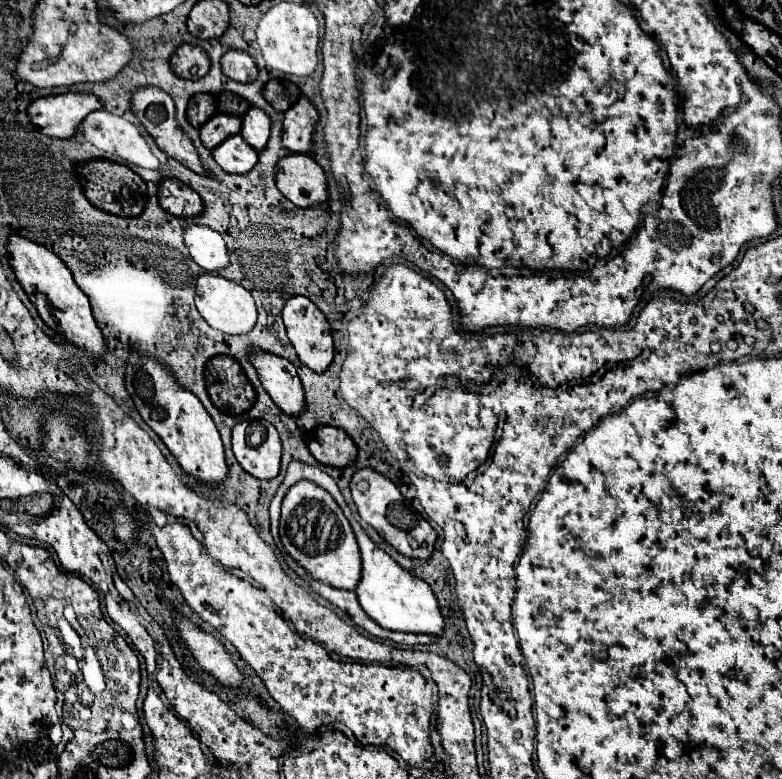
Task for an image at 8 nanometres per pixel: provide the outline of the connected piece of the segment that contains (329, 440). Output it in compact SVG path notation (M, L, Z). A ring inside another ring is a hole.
M319 426L307 434L307 446L311 454L325 466L343 468L353 462L357 456L357 448L353 440L341 430L333 426Z

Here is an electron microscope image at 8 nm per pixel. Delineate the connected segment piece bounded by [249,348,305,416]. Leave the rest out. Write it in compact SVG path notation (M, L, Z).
M259 348L249 354L249 362L255 366L263 388L281 410L297 416L305 408L305 392L291 362Z

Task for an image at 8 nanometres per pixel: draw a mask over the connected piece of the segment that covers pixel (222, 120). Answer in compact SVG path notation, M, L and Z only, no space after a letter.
M213 114L201 128L201 142L207 150L213 150L215 146L219 146L225 138L239 134L241 130L241 120L237 116L229 116L229 114Z

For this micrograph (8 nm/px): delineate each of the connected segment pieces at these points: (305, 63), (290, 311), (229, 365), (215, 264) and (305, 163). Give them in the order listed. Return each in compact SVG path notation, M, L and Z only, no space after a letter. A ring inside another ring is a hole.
M281 2L273 6L257 24L257 44L263 52L267 66L293 74L293 76L309 76L317 66L317 42L319 42L319 26L313 12L301 4Z
M293 296L285 302L283 306L283 322L285 322L285 328L287 328L287 336L291 340L291 344L295 346L297 350L297 356L299 360L309 366L311 370L315 372L323 372L327 370L327 366L331 364L333 360L333 336L331 336L331 326L327 322L327 318L323 316L323 312L307 298L307 296Z
M215 356L205 366L205 386L217 410L239 416L247 412L255 400L255 390L243 374L235 358Z
M187 224L183 228L183 242L191 258L207 272L219 272L229 264L229 252L221 234L209 226Z
M287 154L281 158L275 182L279 192L301 208L321 204L327 198L325 174L309 154Z

